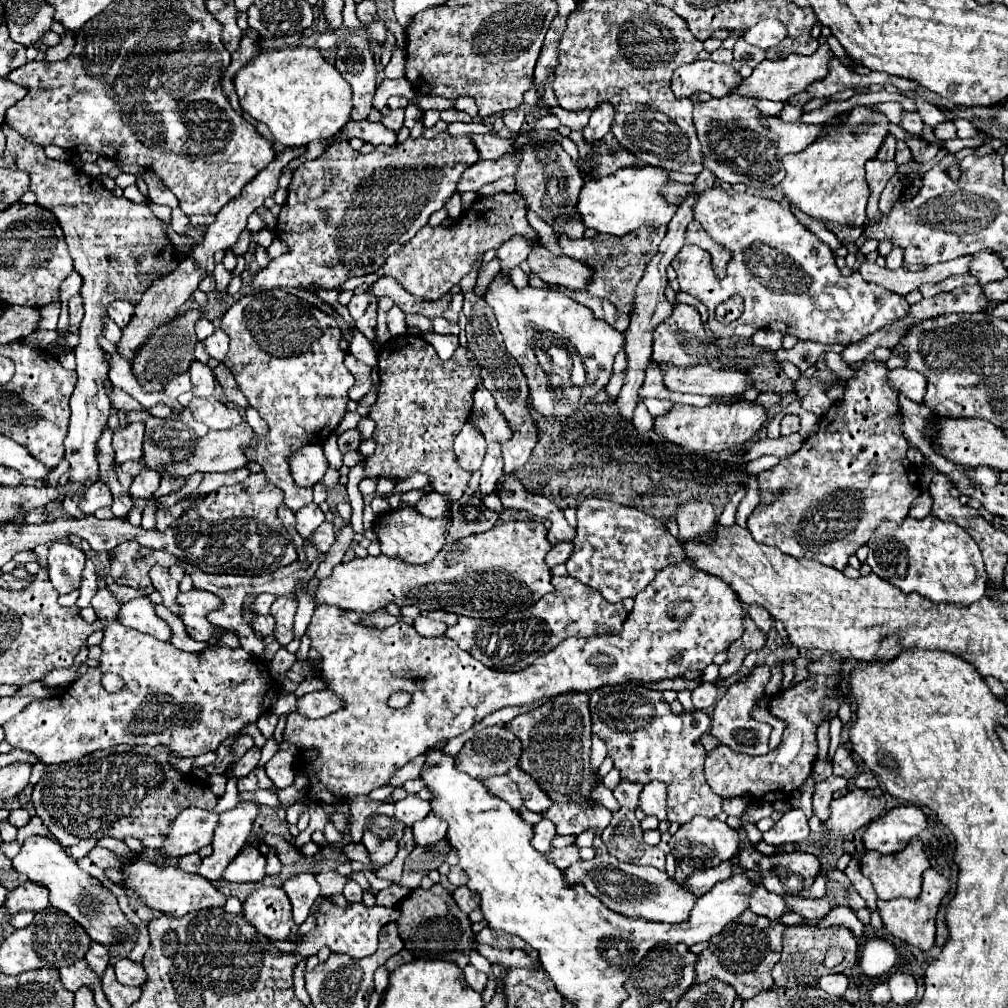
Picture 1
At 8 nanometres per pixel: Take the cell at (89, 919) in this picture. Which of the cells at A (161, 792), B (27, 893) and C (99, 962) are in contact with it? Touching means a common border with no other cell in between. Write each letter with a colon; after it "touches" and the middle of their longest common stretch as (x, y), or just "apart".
A: touches (57, 841)
B: touches (42, 888)
C: touches (100, 943)

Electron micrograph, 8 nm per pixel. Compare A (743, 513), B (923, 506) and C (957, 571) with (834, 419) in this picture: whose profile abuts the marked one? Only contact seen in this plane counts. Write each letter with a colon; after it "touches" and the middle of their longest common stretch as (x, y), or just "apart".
A: touches (758, 487)
B: touches (913, 502)
C: touches (881, 523)

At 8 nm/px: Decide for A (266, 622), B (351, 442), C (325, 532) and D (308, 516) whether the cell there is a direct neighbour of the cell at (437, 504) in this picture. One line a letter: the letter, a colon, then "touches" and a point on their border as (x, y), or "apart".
A: apart
B: apart
C: apart
D: apart

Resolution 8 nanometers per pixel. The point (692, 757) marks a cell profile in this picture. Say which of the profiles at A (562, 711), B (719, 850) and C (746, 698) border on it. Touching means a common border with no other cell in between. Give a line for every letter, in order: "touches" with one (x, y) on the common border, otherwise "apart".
A: touches (590, 711)
B: touches (696, 816)
C: touches (710, 723)

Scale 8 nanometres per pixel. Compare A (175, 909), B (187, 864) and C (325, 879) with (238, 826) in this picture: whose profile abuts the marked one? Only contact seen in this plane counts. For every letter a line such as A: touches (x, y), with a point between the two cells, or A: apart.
A: touches (204, 878)
B: touches (197, 867)
C: apart

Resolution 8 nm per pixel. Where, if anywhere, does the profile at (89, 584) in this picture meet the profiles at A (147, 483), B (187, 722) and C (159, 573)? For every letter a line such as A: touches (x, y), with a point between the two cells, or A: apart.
A: apart
B: touches (92, 597)
C: apart

